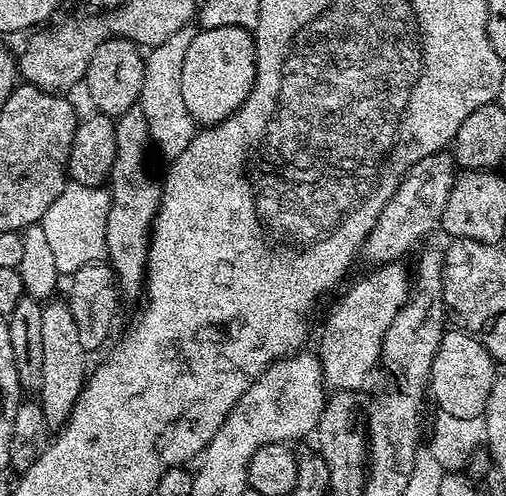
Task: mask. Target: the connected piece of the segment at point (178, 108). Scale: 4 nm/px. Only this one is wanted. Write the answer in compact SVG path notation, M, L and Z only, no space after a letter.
M192 25L178 29L178 33L162 41L162 45L151 48L144 60L144 80L138 106L148 122L149 136L160 135L160 147L168 157L180 155L198 130L186 109L186 101L182 101L182 64L186 61L186 52L190 50L190 41L196 32L197 28Z

